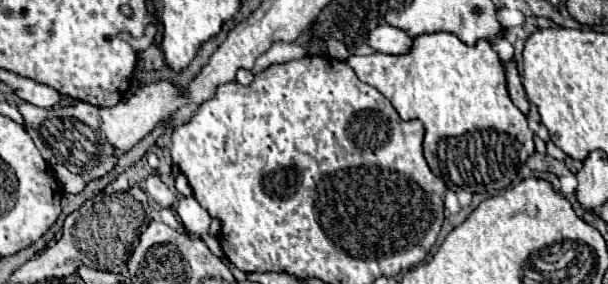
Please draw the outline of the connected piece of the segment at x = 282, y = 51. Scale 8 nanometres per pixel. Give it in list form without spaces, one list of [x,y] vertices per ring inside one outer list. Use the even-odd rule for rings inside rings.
[[[278,40],[278,42],[274,42],[274,44],[270,46],[268,52],[264,52],[264,54],[256,60],[252,72],[258,74],[258,72],[266,70],[266,68],[272,66],[272,64],[290,62],[290,60],[302,60],[304,56],[308,56],[308,52],[306,52],[300,44],[288,44],[288,42],[280,42],[280,40]]]

